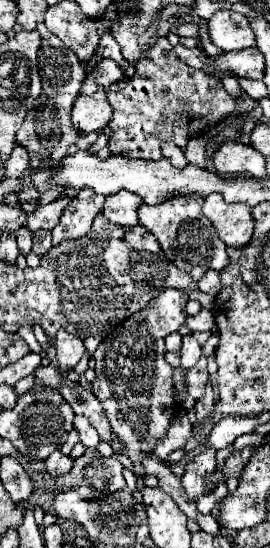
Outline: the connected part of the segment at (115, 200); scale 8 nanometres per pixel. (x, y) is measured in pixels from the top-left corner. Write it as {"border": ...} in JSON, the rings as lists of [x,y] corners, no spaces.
{"border":[[[122,190],[122,192],[116,192],[112,196],[106,196],[106,204],[104,204],[102,214],[114,224],[132,228],[132,226],[140,224],[138,216],[136,216],[136,208],[140,204],[144,204],[144,200],[140,200],[140,196]]]}

